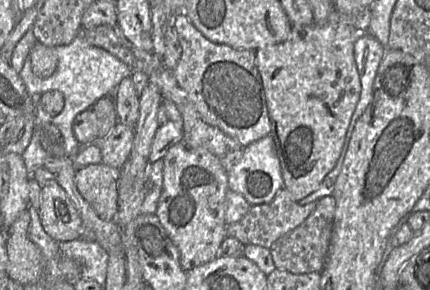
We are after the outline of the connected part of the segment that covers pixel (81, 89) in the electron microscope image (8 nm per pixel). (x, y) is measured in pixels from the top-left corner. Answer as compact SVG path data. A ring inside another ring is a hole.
M81 33L70 44L51 47L51 51L57 59L57 69L53 75L45 79L35 76L29 55L19 75L35 104L39 104L40 96L48 91L58 90L64 95L64 107L58 115L51 117L51 123L57 126L63 136L64 154L74 158L81 149L72 129L75 117L92 109L92 106L105 96L114 98L114 92L120 82L131 77L133 70L108 51L88 43Z

